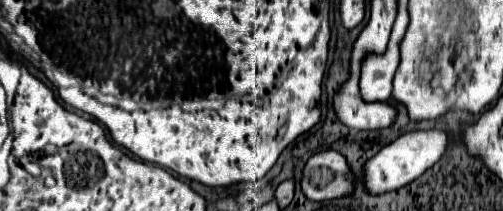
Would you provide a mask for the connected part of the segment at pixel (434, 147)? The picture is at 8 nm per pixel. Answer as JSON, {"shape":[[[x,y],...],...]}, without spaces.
{"shape":[[[415,130],[399,136],[395,142],[381,148],[373,158],[369,158],[363,166],[363,184],[369,194],[385,194],[397,190],[415,178],[419,178],[427,168],[431,168],[445,152],[447,134],[443,130]]]}

